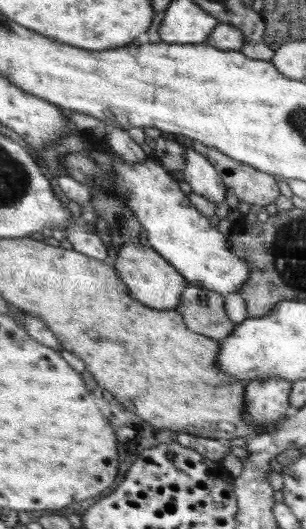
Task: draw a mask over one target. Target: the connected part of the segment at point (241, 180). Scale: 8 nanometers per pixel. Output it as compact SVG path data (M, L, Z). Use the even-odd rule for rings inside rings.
M215 148L208 149L208 161L224 179L224 184L232 189L239 202L267 206L275 203L281 195L278 177L251 167L246 163L231 159Z

